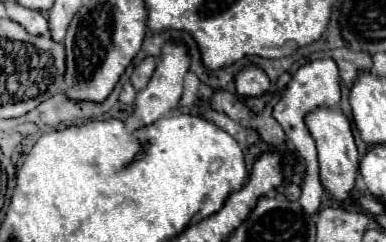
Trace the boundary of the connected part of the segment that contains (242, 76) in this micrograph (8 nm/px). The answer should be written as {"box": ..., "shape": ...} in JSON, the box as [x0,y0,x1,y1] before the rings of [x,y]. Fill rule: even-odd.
{"box":[235,67,269,95],"shape":[[[247,67],[235,77],[235,85],[239,95],[261,95],[269,89],[269,77],[257,67]]]}

